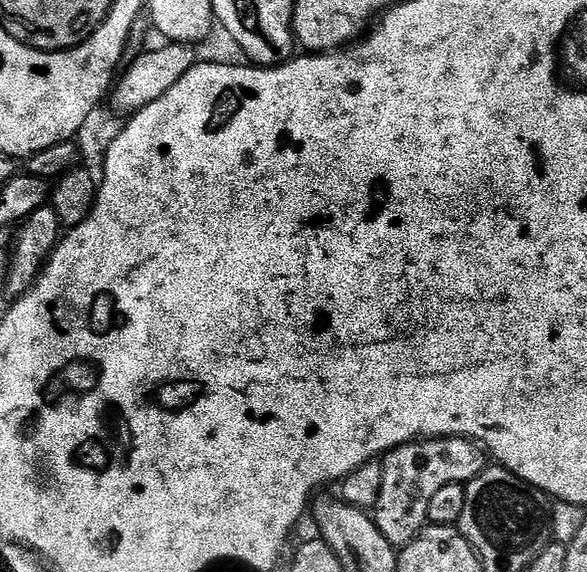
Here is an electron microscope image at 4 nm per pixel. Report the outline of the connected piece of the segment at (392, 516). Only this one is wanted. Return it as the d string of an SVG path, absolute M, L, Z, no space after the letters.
M449 437L404 444L383 457L382 463L382 490L378 494L374 519L382 538L399 550L424 531L428 524L430 498L434 498L442 486L467 485L468 481L484 471L486 456L475 443Z

